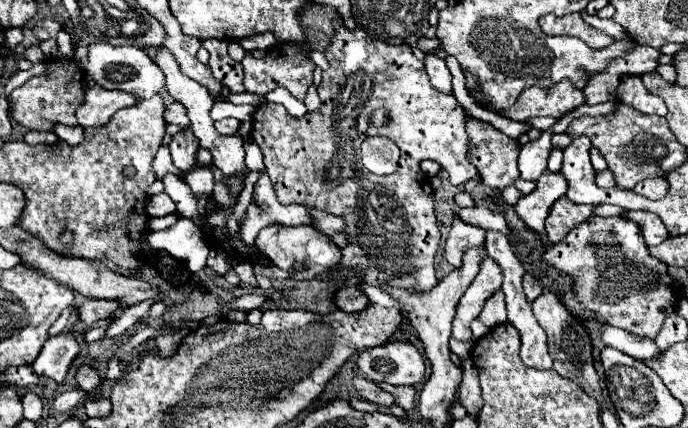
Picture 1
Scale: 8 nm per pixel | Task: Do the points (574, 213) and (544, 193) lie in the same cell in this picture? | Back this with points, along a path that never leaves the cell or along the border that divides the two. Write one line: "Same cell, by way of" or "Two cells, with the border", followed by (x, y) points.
Two cells, with the border (549, 241), (548, 232), (545, 232), (546, 219), (550, 214), (552, 205), (555, 205), (556, 201), (561, 197), (566, 196)

